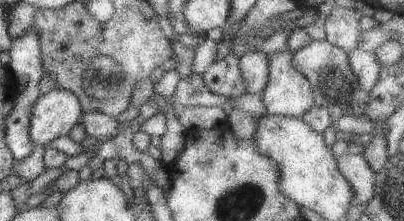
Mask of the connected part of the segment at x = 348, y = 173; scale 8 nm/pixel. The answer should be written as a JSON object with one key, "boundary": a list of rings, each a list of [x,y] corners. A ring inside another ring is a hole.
{"boundary":[[[357,145],[346,154],[336,158],[339,172],[348,180],[353,189],[352,205],[369,202],[374,193],[374,170],[362,155],[365,147]]]}

